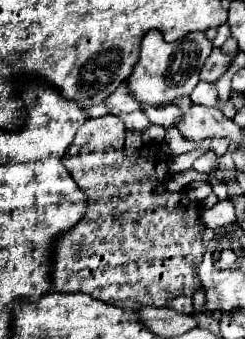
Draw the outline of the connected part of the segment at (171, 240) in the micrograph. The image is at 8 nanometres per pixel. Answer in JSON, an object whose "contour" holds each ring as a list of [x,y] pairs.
{"contour":[[[123,123],[123,147],[119,149],[107,149],[107,151],[93,151],[93,153],[79,153],[79,155],[65,155],[63,157],[63,163],[67,167],[67,171],[71,173],[71,177],[75,179],[75,183],[87,193],[89,197],[89,207],[87,207],[87,213],[85,217],[69,231],[69,235],[63,235],[65,241],[57,241],[55,245],[55,253],[53,253],[53,263],[51,263],[51,287],[59,293],[85,293],[85,295],[91,295],[95,299],[101,299],[101,301],[107,301],[109,305],[115,305],[115,307],[123,307],[123,309],[135,309],[135,307],[165,307],[171,299],[179,297],[179,295],[187,295],[191,297],[195,291],[197,291],[197,285],[199,285],[199,263],[201,263],[201,255],[203,255],[203,243],[201,243],[201,231],[205,229],[203,223],[201,223],[201,207],[191,201],[187,197],[185,191],[179,191],[179,193],[155,193],[155,187],[157,185],[163,185],[169,177],[169,157],[159,149],[159,145],[147,145],[147,147],[141,147],[135,155],[127,155],[125,153],[125,136],[126,128]]]}

